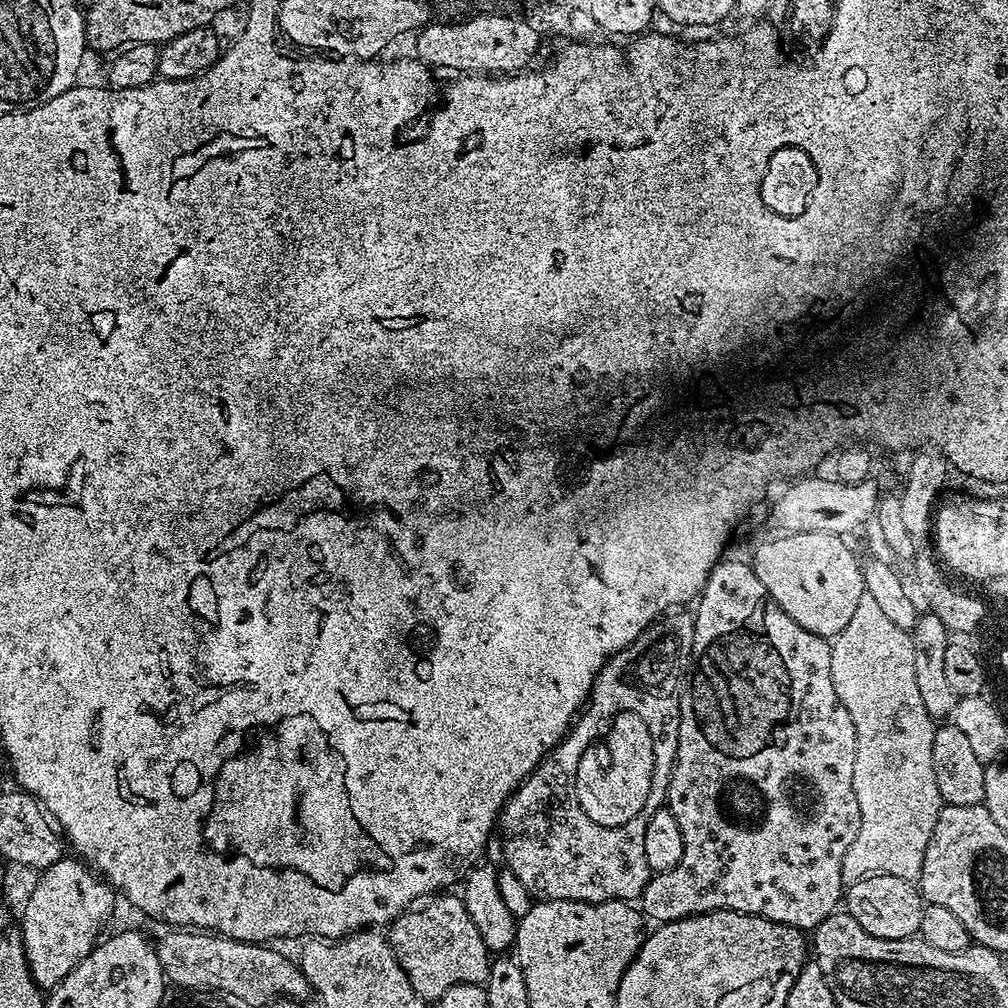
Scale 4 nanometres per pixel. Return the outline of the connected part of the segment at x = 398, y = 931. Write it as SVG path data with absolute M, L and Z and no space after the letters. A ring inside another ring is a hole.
M452 894L433 895L427 902L405 910L386 932L414 994L426 1002L442 998L446 990L459 984L483 985L488 979L490 953L486 942L482 942L482 934L478 934L463 899L448 895Z

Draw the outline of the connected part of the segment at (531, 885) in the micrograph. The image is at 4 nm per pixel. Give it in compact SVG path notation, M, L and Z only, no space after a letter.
M577 716L572 727L569 728L567 736L565 736L564 739L552 749L549 755L545 756L544 761L541 762L541 764L539 764L518 787L516 787L512 797L504 803L504 809L500 812L500 819L498 821L498 836L500 832L501 838L504 839L504 864L508 870L513 872L519 882L522 882L522 885L525 886L530 896L535 898L537 901L577 900L578 902L590 902L591 904L606 902L607 900L626 900L629 902L636 902L639 901L641 896L643 896L644 887L648 884L650 879L648 863L646 862L646 825L650 823L650 818L660 808L658 806L646 806L646 810L644 810L642 814L634 812L620 824L595 824L594 818L590 818L586 812L582 812L582 808L578 806L576 798L570 794L570 786L572 786L572 762L574 762L574 754L576 754L578 744L582 742L582 738L587 738L587 740L589 740L594 746L594 750L592 750L592 754L594 754L594 756L596 756L596 752L598 752L598 750L607 750L610 752L612 762L616 760L616 764L618 764L618 770L620 770L620 772L632 770L632 780L636 782L636 786L648 786L648 776L652 776L652 772L648 772L648 768L650 768L650 764L652 764L650 738L648 738L648 736L644 736L644 738L640 738L640 742L636 742L636 740L634 740L634 734L632 734L632 736L620 736L620 740L605 742L603 738L600 738L600 730L596 730L594 726L588 726L588 724L590 724L590 718L581 718L580 716Z

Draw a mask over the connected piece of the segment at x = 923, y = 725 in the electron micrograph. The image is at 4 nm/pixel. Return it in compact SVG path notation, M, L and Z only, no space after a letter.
M865 594L862 602L858 602L858 610L854 610L854 618L846 622L843 630L831 641L831 646L830 678L834 678L834 690L842 706L846 706L856 731L854 794L860 811L858 838L854 838L850 850L846 850L842 878L845 885L858 882L863 876L893 876L919 881L922 858L942 801L938 782L934 782L934 766L930 762L936 728L926 706L922 706L922 694L918 694L911 635L894 626L874 598Z

